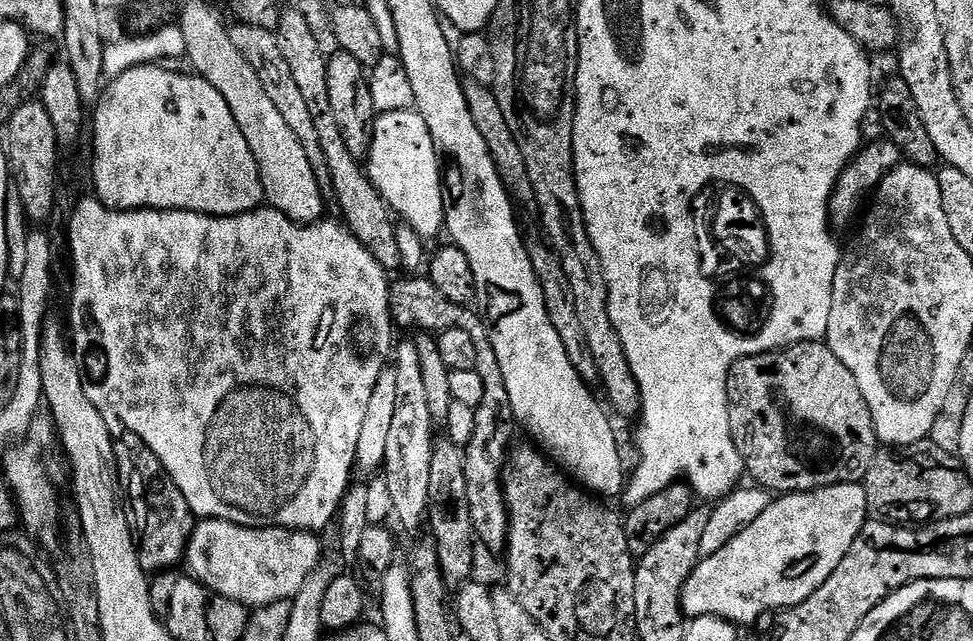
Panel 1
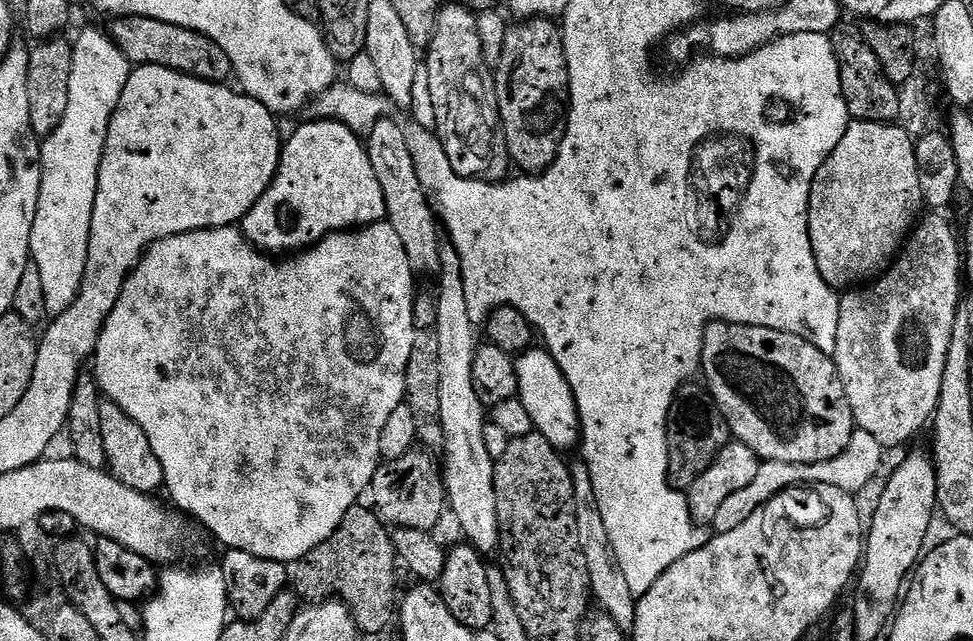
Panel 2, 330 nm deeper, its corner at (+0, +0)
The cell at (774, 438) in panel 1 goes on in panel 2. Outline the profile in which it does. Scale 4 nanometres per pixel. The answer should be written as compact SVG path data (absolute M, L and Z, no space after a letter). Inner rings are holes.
M718 320L709 324L704 332L702 376L708 379L707 391L720 415L727 420L733 437L750 446L759 454L761 461L791 464L830 462L850 447L852 436L858 431L835 359L818 350L807 336Z

